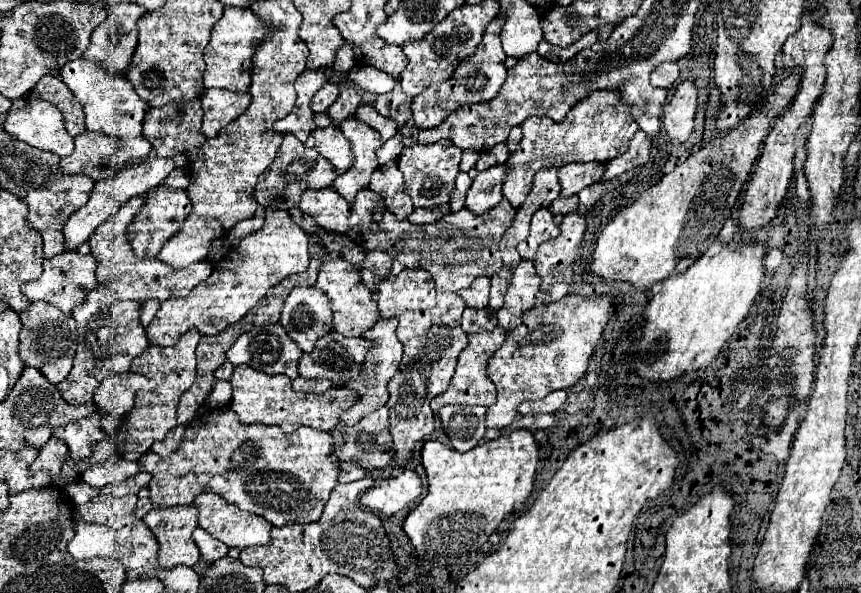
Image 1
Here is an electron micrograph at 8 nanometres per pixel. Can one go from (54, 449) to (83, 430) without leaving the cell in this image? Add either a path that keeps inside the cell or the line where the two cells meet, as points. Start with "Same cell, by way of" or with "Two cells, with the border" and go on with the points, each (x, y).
Two cells, with the border (53, 437), (60, 438), (67, 444), (70, 452), (69, 461), (64, 465), (61, 472), (64, 483), (58, 485)

